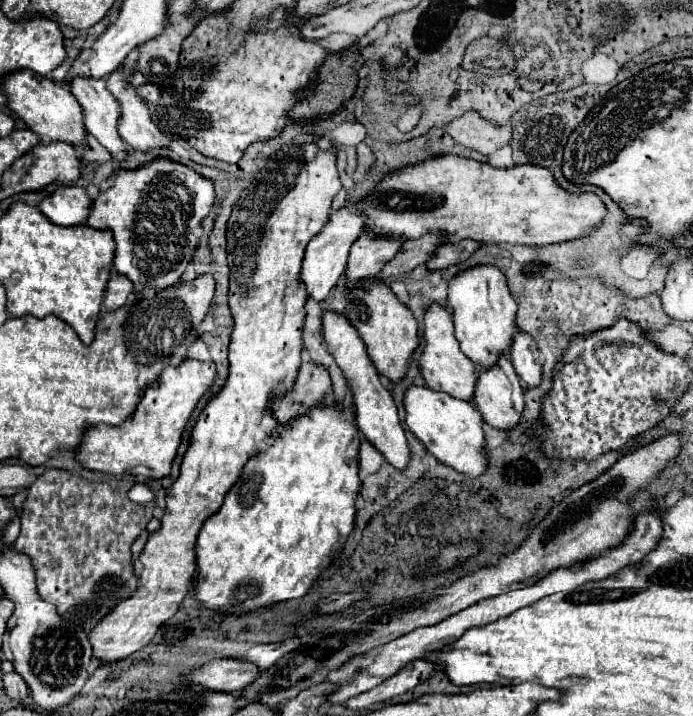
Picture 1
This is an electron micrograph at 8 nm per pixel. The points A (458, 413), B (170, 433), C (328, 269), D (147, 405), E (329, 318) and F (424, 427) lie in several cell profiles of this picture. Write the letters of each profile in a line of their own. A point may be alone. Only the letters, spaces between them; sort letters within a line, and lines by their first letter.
A F
B D
C
E

